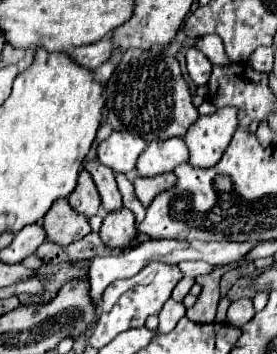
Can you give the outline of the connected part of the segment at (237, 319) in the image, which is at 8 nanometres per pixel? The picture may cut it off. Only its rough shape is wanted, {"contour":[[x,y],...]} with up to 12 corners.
{"contour":[[244,297],[228,307],[226,321],[234,327],[254,317],[252,299]]}

